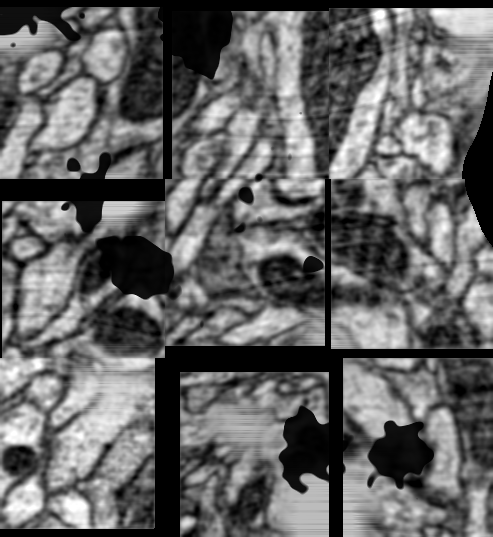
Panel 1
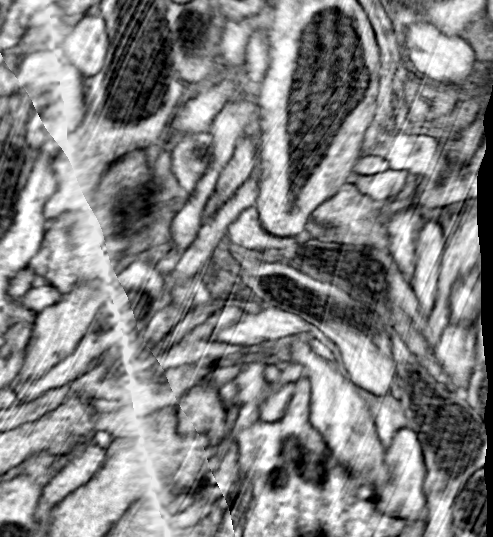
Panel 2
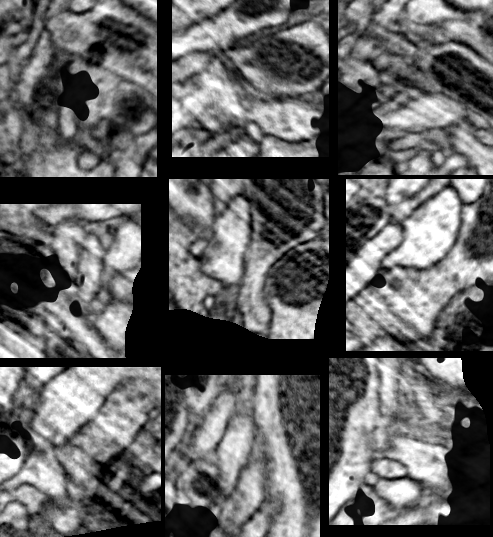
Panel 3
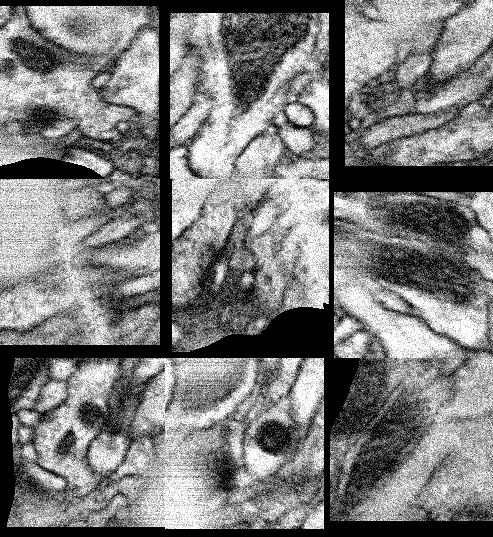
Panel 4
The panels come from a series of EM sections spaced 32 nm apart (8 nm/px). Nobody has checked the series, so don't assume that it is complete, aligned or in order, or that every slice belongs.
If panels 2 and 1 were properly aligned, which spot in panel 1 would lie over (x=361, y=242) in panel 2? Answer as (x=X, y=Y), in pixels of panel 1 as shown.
(x=380, y=213)

